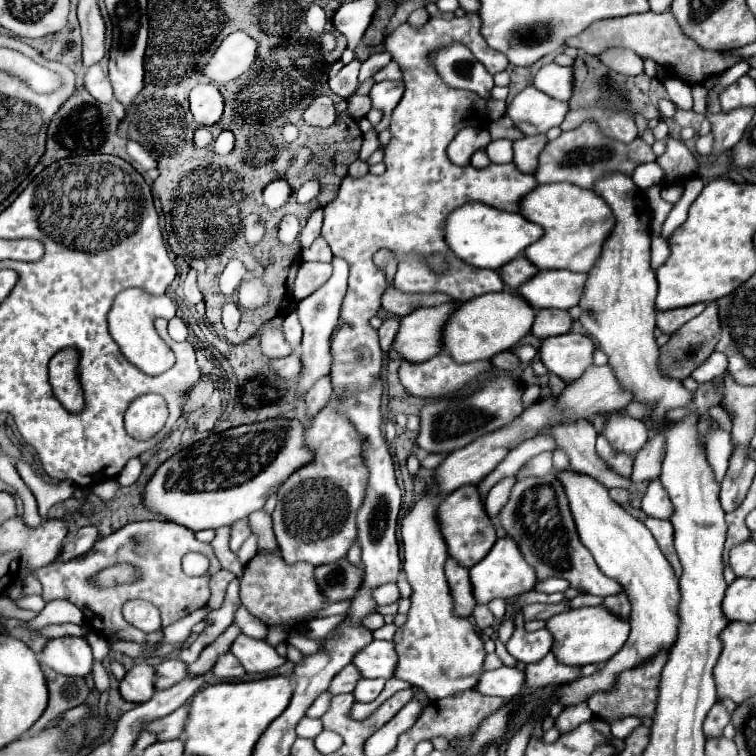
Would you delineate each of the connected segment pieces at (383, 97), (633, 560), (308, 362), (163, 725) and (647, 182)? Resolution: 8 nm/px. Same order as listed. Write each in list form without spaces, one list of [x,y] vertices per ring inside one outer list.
[[[383,81],[383,83],[375,83],[369,97],[373,103],[373,109],[383,111],[383,118],[378,125],[374,127],[377,134],[389,128],[391,111],[397,107],[397,103],[403,97],[403,81]]]
[[[557,473],[557,477],[563,481],[563,487],[565,487],[565,493],[569,497],[569,507],[571,507],[571,513],[573,513],[573,519],[575,519],[575,525],[577,525],[577,531],[579,531],[579,537],[583,541],[583,545],[593,553],[599,569],[607,575],[607,577],[613,577],[627,593],[629,601],[631,601],[631,633],[629,633],[629,639],[627,643],[623,645],[623,649],[619,653],[615,653],[601,671],[593,673],[591,677],[581,677],[569,685],[565,685],[559,693],[559,701],[567,707],[567,705],[575,705],[575,703],[581,703],[581,701],[587,701],[587,697],[595,691],[605,691],[605,687],[613,683],[615,675],[621,673],[623,669],[631,669],[643,661],[647,661],[649,657],[653,657],[659,649],[669,649],[677,637],[677,627],[679,627],[679,617],[677,617],[677,603],[679,603],[679,587],[677,587],[677,579],[673,575],[673,569],[669,565],[669,561],[665,559],[665,555],[661,553],[655,537],[651,535],[651,531],[637,519],[633,519],[621,505],[617,505],[609,493],[607,493],[607,487],[599,485],[599,481],[595,481],[593,477],[587,477],[587,475],[577,475],[577,473]]]
[[[333,257],[331,265],[333,265],[331,279],[323,287],[319,287],[313,295],[301,299],[299,305],[297,305],[299,321],[303,325],[303,341],[301,341],[303,371],[301,371],[301,377],[299,377],[299,391],[301,393],[307,393],[307,389],[319,377],[327,375],[329,369],[331,369],[331,335],[333,335],[337,321],[339,321],[339,309],[341,309],[341,301],[343,301],[345,291],[347,291],[347,277],[349,277],[349,265],[343,259]]]
[[[179,707],[177,711],[153,719],[143,727],[143,731],[151,731],[157,735],[157,741],[169,741],[169,739],[179,739],[183,735],[183,721],[187,719],[187,707]]]
[[[643,163],[643,165],[635,167],[631,177],[639,189],[647,189],[661,179],[661,169],[657,163]]]

